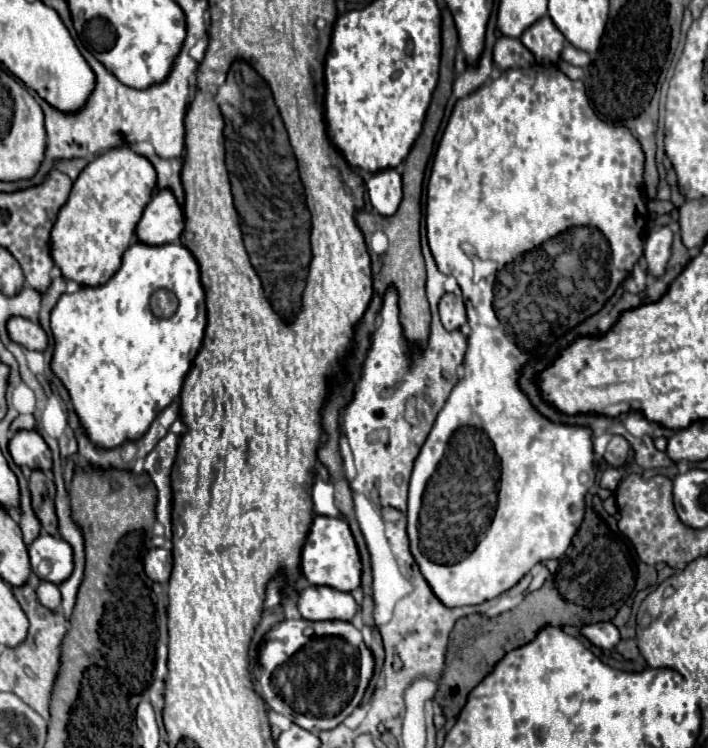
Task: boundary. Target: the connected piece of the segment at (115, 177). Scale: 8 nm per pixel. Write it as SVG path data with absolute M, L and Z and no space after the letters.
M129 143L113 147L87 163L75 179L71 195L51 231L51 255L63 277L89 287L107 283L121 267L121 257L135 235L137 221L155 187L155 167L147 157L135 153Z

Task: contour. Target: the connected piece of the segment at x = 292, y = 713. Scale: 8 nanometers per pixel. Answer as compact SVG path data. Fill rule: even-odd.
M285 619L271 629L263 639L259 663L259 683L267 705L307 731L337 727L343 719L333 717L345 707L351 707L351 701L355 701L355 707L361 703L375 669L373 655L363 643L361 631L355 629L353 623L313 623L307 619ZM307 627L315 629L313 637L303 635Z

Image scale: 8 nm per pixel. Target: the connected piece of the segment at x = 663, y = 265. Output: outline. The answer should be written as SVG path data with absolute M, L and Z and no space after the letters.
M657 227L649 233L645 243L645 261L647 261L647 273L653 277L661 277L667 269L667 261L671 257L671 243L673 233L669 227Z

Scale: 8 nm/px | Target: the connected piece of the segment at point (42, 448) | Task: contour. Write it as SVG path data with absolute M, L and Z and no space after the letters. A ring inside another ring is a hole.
M19 431L9 443L9 453L19 467L49 471L53 465L51 449L37 431Z

